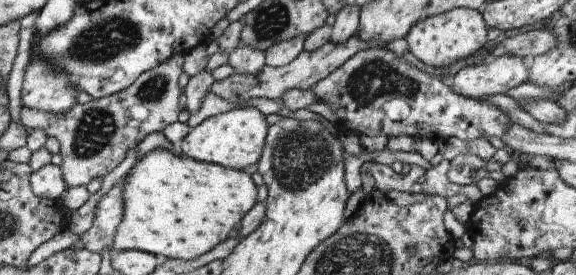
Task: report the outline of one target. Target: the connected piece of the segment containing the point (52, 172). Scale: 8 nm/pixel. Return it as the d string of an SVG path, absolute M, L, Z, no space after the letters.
M52 162L33 171L29 180L30 187L38 198L60 200L63 191L67 188L61 166Z

